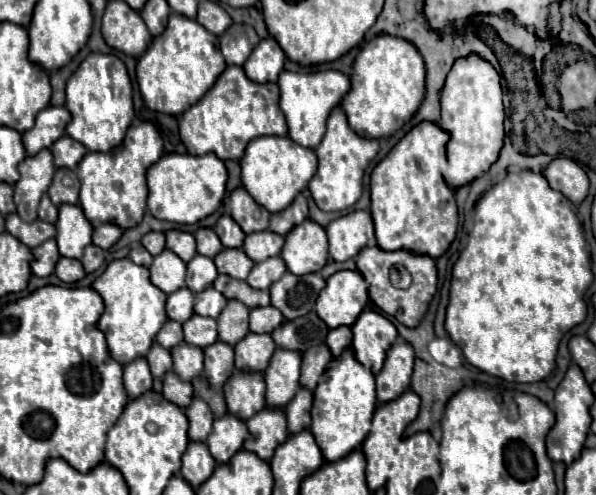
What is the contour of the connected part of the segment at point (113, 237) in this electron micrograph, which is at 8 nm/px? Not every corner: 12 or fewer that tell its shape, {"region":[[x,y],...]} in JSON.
{"region":[[95,224],[93,244],[107,250],[121,236],[113,224]]}

